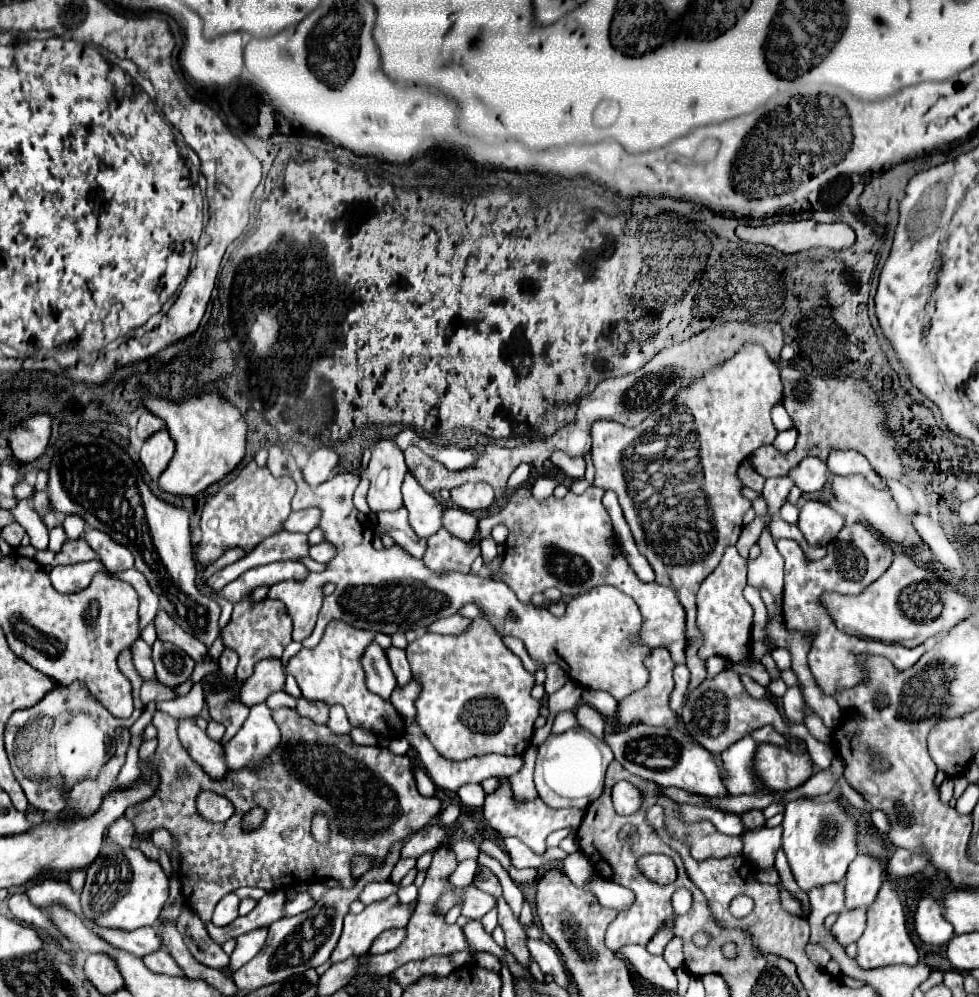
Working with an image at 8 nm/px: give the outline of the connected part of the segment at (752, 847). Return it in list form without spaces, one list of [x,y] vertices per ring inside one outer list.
[[[782,826],[748,830],[743,832],[743,856],[759,870],[766,870],[775,864],[775,855],[781,847]]]

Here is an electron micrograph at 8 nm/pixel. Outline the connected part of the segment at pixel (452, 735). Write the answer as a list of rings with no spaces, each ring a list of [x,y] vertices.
[[[477,616],[469,624],[469,632],[461,632],[461,636],[441,636],[441,634],[425,634],[407,646],[407,658],[411,670],[423,682],[423,690],[415,702],[417,706],[417,724],[421,732],[429,738],[435,750],[447,760],[469,760],[473,756],[485,754],[523,754],[531,746],[533,724],[539,716],[539,702],[531,698],[531,688],[535,684],[533,674],[529,674],[521,660],[505,648],[497,630],[485,620],[485,616]]]

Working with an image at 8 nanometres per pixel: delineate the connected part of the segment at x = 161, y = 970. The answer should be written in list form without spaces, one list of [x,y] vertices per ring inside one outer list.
[[[159,950],[159,952],[153,952],[151,956],[145,956],[143,958],[145,966],[155,972],[155,974],[167,974],[167,976],[185,976],[181,972],[181,968],[175,964],[175,960],[169,956],[167,950]]]

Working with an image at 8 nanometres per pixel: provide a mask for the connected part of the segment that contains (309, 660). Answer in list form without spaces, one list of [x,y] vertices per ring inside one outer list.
[[[333,620],[315,648],[301,648],[301,652],[289,660],[287,672],[295,676],[303,696],[309,702],[325,702],[327,706],[341,704],[355,728],[371,730],[383,738],[399,738],[405,734],[404,718],[395,710],[390,700],[381,700],[365,686],[361,656],[373,642],[373,638],[375,632],[371,630],[357,630],[341,620]]]

